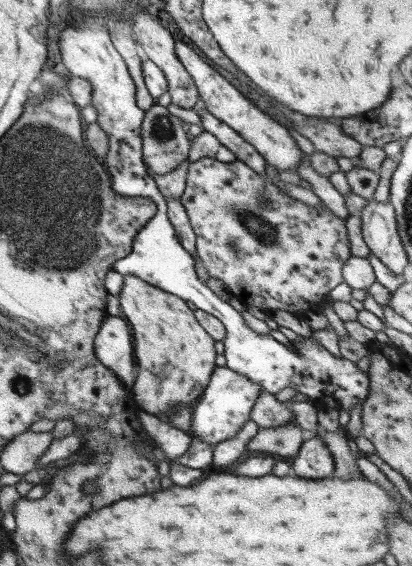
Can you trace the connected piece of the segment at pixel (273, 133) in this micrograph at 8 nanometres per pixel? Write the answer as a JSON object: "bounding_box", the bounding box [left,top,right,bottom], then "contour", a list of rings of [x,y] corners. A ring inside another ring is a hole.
{"bounding_box":[175,42,304,172],"contour":[[[176,42],[175,52],[185,70],[194,80],[203,106],[213,117],[217,117],[216,119],[231,127],[243,140],[253,145],[257,153],[260,153],[271,167],[279,169],[279,172],[287,171],[287,169],[297,170],[303,161],[304,152],[299,148],[297,141],[291,137],[286,127],[275,122],[271,116],[247,100],[227,79],[224,79],[202,57],[199,57],[188,44]]]}

